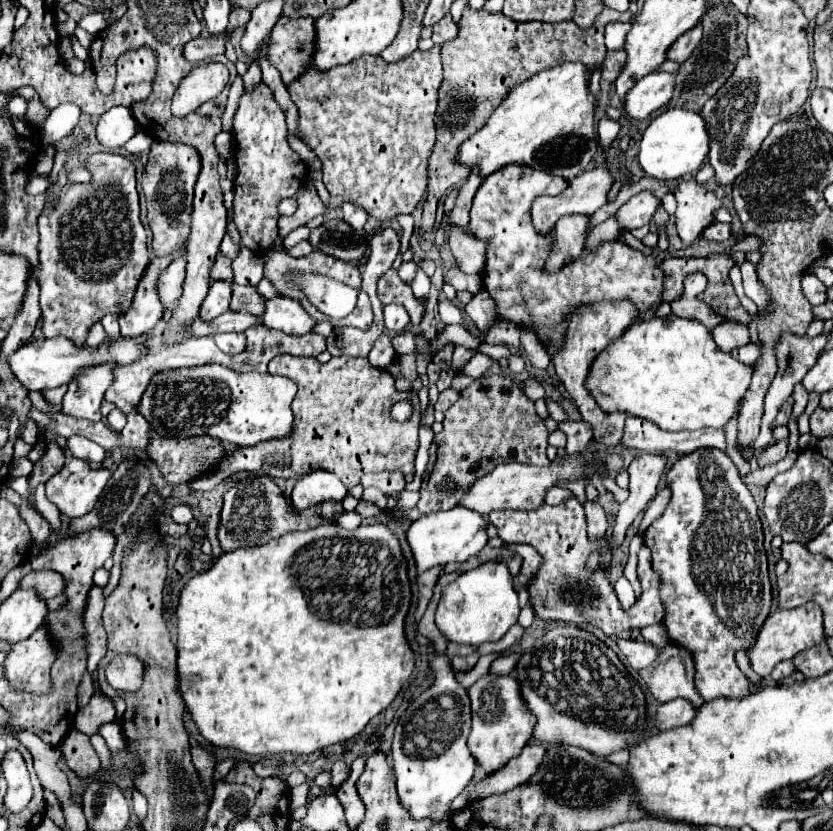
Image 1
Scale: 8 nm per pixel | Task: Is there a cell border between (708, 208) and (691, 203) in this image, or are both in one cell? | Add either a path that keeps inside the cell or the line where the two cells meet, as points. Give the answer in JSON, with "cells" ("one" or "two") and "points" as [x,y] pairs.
{"cells":"one","points":[[701,213]]}

